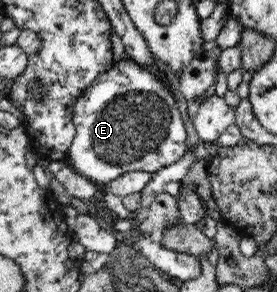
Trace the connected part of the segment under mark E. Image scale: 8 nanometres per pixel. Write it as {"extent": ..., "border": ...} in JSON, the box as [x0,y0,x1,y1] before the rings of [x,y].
{"extent":[68,54,187,184],"border":[[[128,54],[113,62],[101,72],[91,86],[81,93],[71,106],[72,124],[76,129],[75,139],[70,146],[68,158],[73,160],[72,168],[95,184],[108,184],[125,172],[157,172],[180,160],[187,147],[187,132],[177,100],[166,83],[150,68],[135,62]]]}

